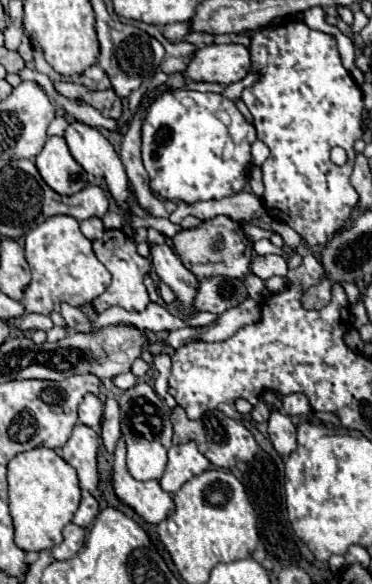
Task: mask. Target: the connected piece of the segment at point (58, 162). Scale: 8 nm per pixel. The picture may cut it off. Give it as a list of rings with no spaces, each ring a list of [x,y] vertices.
[[[50,137],[36,157],[42,179],[60,195],[74,195],[88,185],[88,173],[74,161],[62,137]]]

